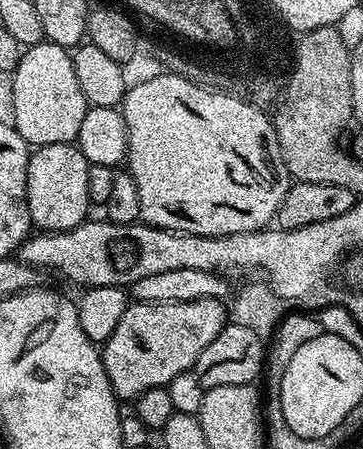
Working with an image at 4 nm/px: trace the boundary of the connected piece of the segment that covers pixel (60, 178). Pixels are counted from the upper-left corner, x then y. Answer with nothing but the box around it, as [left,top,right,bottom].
[27,143,91,231]

